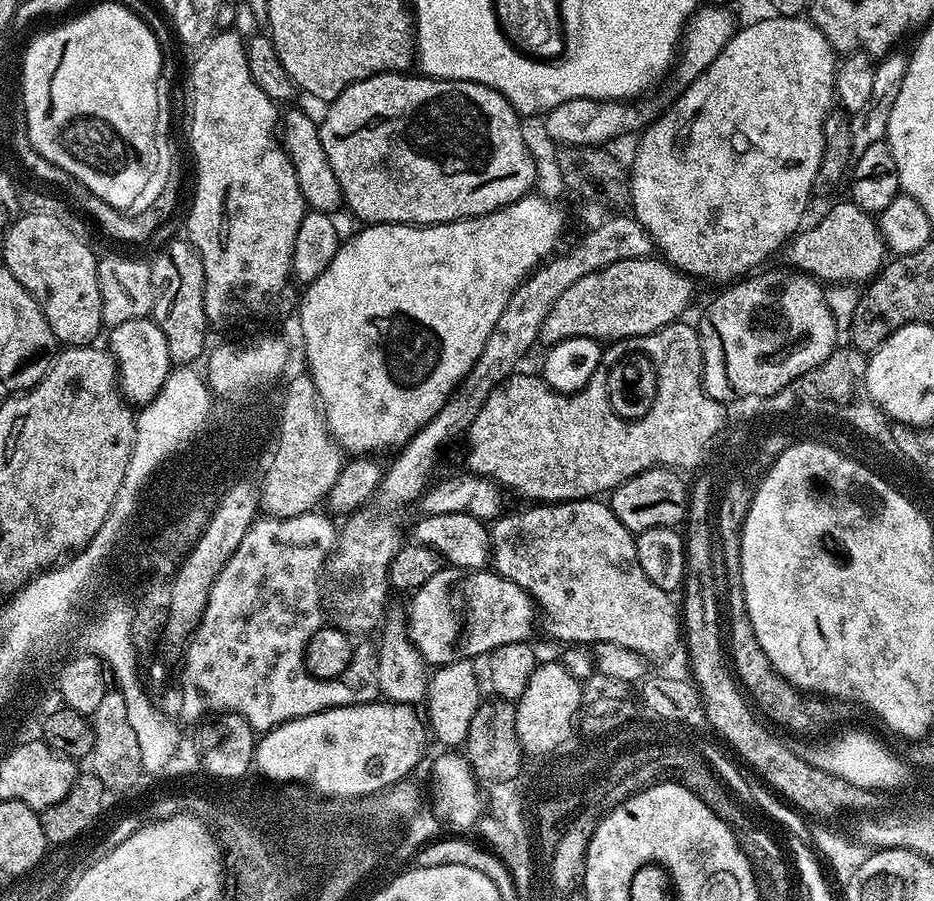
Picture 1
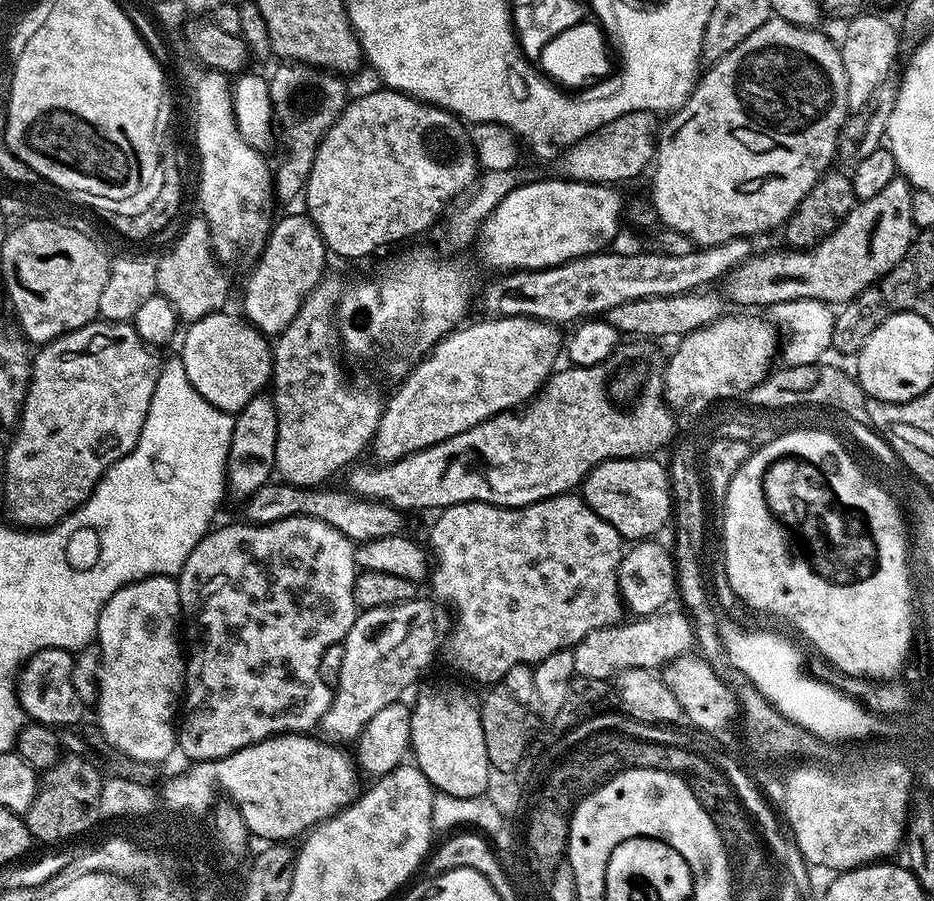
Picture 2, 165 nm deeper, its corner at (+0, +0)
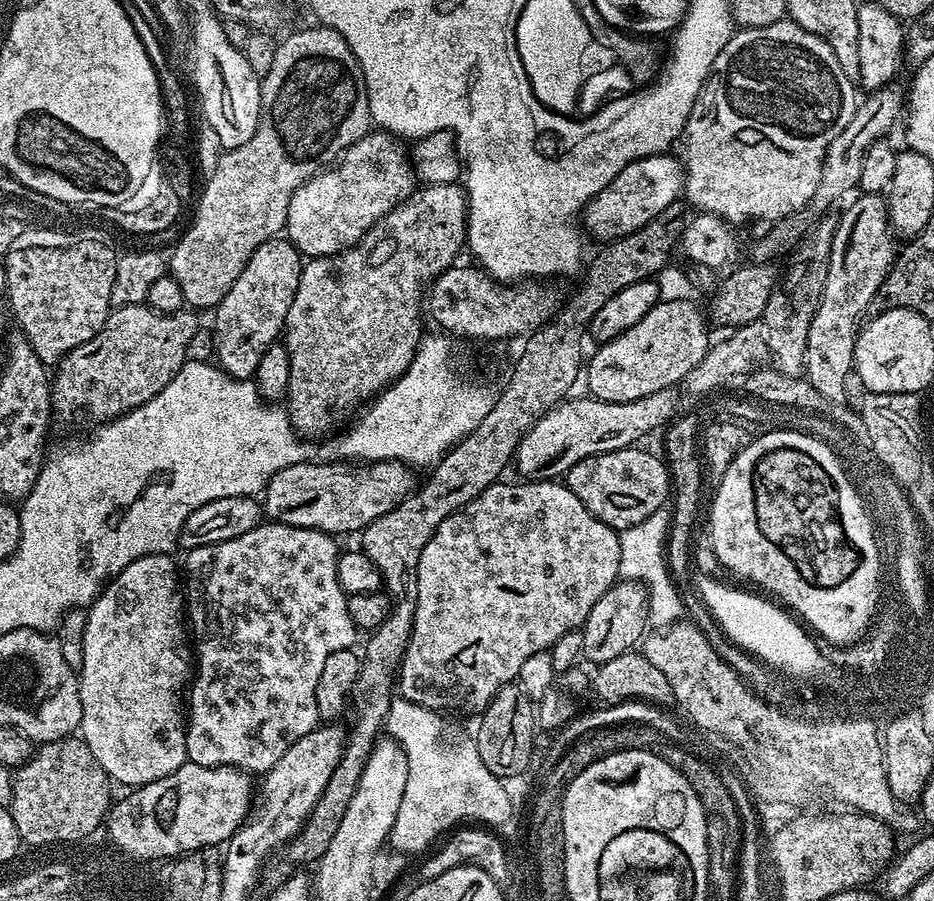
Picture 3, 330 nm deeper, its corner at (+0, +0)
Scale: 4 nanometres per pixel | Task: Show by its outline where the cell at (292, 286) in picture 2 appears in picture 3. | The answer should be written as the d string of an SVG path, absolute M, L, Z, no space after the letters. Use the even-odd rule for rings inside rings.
M287 238L267 240L254 250L250 262L246 262L246 270L230 286L230 294L214 309L214 360L221 372L235 380L255 377L262 354L281 339L290 302L298 294L301 267L301 254Z

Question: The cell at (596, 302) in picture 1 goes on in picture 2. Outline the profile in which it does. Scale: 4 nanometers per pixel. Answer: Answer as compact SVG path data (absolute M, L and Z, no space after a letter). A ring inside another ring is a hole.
M897 178L874 198L861 200L844 221L822 242L803 250L769 250L742 262L722 281L727 299L748 310L764 310L769 305L798 299L823 300L840 306L881 280L908 252L917 231L912 193L907 180Z

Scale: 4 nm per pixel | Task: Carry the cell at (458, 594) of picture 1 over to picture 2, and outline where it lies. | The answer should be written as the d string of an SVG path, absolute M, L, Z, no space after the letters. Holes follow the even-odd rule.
M427 599L365 608L357 615L342 641L342 671L338 673L330 706L318 725L329 741L355 741L378 710L397 703L403 697L400 695L431 666L436 651L441 651L449 635L450 612L443 603Z

